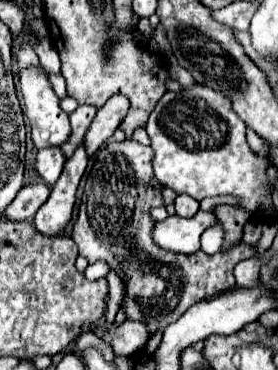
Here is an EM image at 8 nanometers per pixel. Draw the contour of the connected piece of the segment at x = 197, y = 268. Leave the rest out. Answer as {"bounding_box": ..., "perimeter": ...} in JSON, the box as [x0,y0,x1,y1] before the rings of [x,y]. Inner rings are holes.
{"bounding_box":[70,139,258,335],"perimeter":[[[132,139],[108,141],[96,151],[94,165],[86,177],[86,187],[78,211],[78,219],[72,225],[70,237],[78,245],[80,255],[90,263],[104,259],[110,269],[116,269],[126,281],[126,317],[146,321],[150,335],[156,329],[164,329],[174,323],[188,307],[198,301],[210,299],[232,289],[232,269],[238,261],[256,255],[258,247],[244,241],[234,243],[226,251],[206,255],[196,251],[192,255],[166,251],[154,245],[152,225],[154,219],[148,215],[150,207],[162,205],[162,195],[152,189],[152,149]]]}

